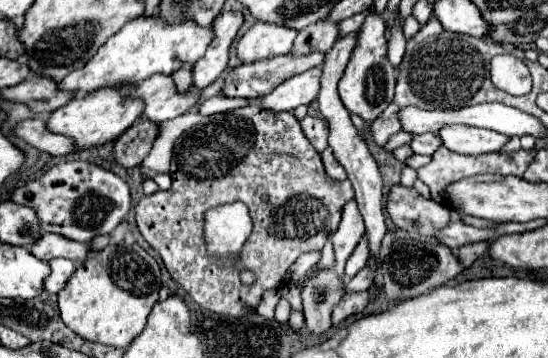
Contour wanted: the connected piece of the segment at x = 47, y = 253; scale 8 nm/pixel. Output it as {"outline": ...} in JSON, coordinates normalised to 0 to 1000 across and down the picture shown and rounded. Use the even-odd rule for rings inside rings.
{"outline":[[[80,654],[58,693],[55,704],[73,721],[73,726],[99,726],[99,721],[124,721],[135,732],[157,732],[164,715],[164,682],[135,676],[128,665],[113,665],[109,654]]]}

